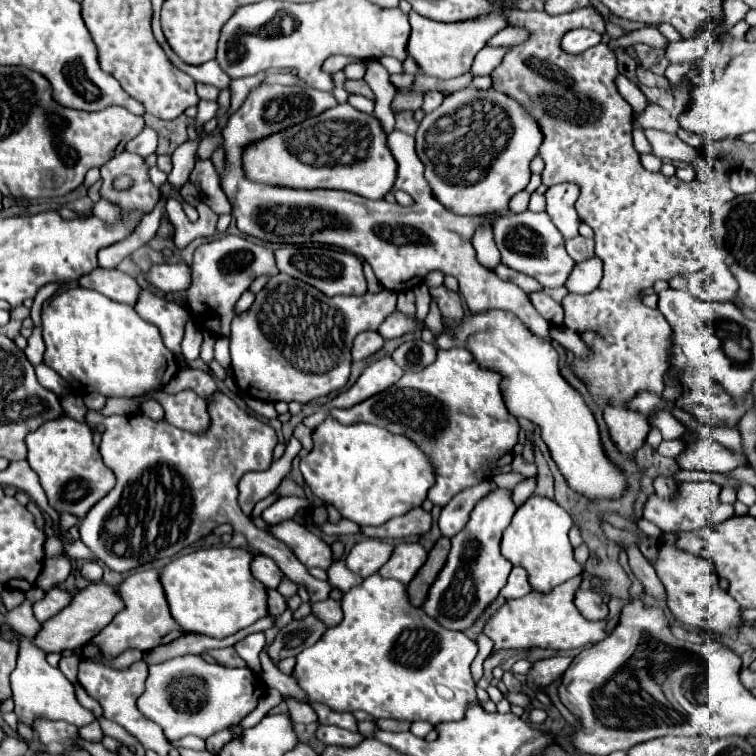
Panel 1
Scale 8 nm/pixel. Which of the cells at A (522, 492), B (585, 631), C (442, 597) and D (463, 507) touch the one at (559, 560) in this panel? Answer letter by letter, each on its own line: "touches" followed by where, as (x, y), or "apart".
A: touches (525, 500)
B: touches (557, 584)
C: touches (502, 537)
D: apart

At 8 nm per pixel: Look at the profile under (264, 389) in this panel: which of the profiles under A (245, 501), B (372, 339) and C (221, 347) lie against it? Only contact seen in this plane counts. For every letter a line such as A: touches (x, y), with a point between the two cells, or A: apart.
A: apart
B: touches (355, 338)
C: touches (229, 351)

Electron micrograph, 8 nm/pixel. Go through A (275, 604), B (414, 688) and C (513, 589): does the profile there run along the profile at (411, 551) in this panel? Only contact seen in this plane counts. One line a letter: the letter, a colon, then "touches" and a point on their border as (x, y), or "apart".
A: apart
B: touches (391, 578)
C: apart

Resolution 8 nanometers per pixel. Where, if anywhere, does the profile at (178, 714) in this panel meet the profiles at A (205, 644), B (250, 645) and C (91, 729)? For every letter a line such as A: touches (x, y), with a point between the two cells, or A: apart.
A: touches (175, 657)
B: touches (252, 670)
C: apart

